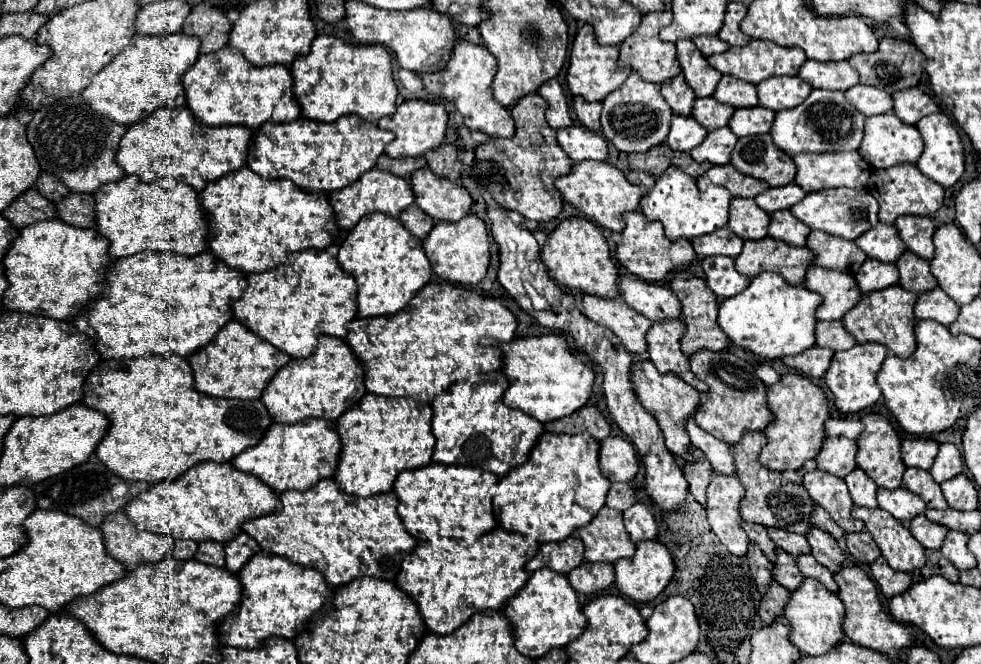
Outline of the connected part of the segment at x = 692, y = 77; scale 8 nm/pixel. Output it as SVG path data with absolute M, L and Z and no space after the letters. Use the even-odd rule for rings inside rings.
M677 40L677 60L681 64L681 72L687 84L693 88L697 96L711 96L721 78L721 72L707 64L707 58L697 52L691 40Z

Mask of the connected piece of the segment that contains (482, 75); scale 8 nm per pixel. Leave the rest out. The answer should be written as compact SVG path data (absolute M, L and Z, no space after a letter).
M457 40L449 54L449 62L445 64L443 70L437 72L419 72L417 76L421 78L425 90L439 100L449 100L453 102L455 110L463 116L463 124L469 130L481 130L493 138L509 138L515 132L515 124L507 108L497 104L493 100L491 92L491 80L495 72L495 58L485 46L477 46L467 40Z

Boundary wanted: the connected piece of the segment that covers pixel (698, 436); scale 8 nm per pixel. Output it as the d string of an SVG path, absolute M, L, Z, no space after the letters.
M687 418L685 420L685 430L691 438L691 444L695 448L699 448L705 458L711 462L713 470L715 472L721 472L721 474L735 474L733 472L733 456L729 452L729 446L721 440L717 440L715 436L711 436L709 432L701 430L693 418Z

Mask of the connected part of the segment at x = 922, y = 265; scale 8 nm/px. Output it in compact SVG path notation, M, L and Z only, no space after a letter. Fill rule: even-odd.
M903 252L895 266L899 270L899 286L907 292L921 294L937 286L937 280L929 272L929 262L911 252Z

